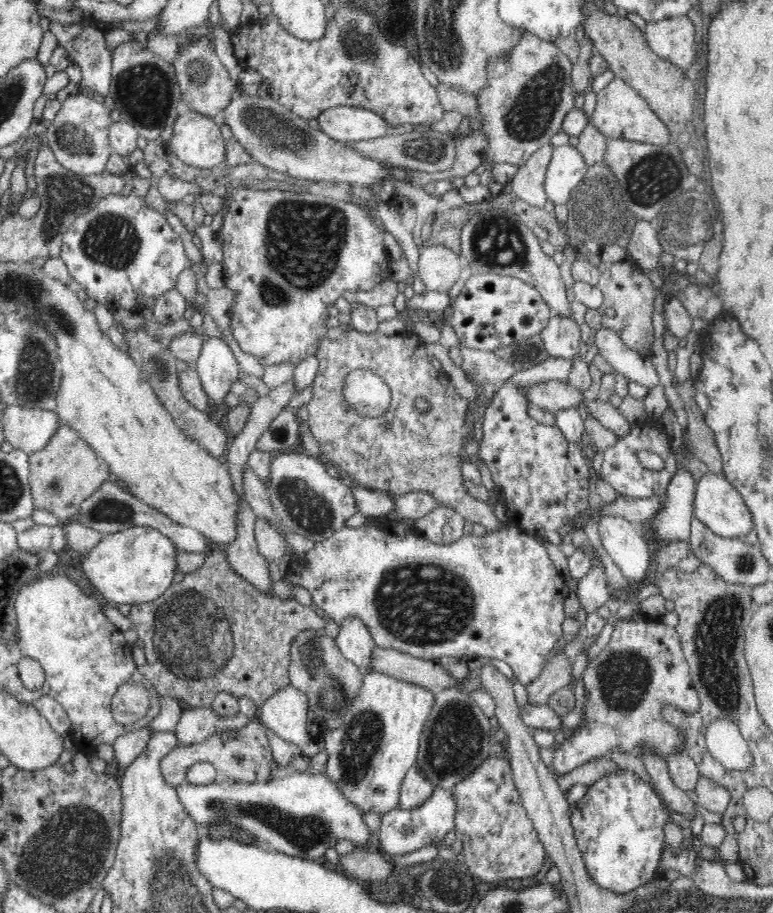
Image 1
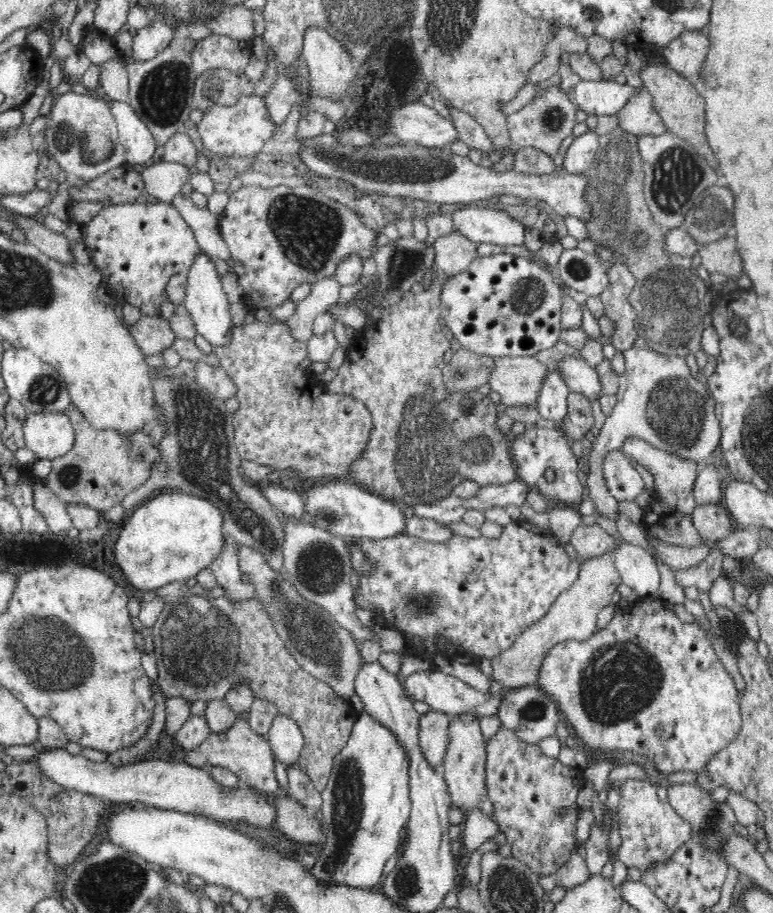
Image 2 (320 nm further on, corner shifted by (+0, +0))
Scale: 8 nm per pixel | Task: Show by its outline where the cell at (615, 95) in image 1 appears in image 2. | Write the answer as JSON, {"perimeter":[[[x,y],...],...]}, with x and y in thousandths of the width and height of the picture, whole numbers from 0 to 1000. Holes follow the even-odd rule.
{"perimeter":[[[836,99],[818,104],[797,127],[801,141],[820,149],[854,149],[863,145],[863,139],[845,116],[843,104]]]}

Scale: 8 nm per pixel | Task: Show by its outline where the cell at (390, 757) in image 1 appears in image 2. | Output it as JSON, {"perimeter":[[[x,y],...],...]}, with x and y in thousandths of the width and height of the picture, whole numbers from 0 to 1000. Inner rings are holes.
{"perimeter":[[[466,780],[455,802],[453,802],[453,808],[448,813],[448,817],[440,821],[440,826],[435,826],[432,830],[432,839],[429,839],[429,846],[427,846],[427,852],[422,859],[422,863],[415,867],[417,873],[417,886],[418,892],[417,901],[420,905],[420,920],[419,927],[417,927],[417,933],[414,938],[409,940],[409,946],[404,949],[398,954],[402,956],[414,968],[446,968],[448,970],[457,970],[458,973],[488,974],[489,966],[494,962],[494,953],[497,947],[507,939],[515,938],[519,932],[517,924],[520,924],[520,907],[525,906],[532,890],[532,874],[529,873],[529,830],[523,824],[521,817],[514,812],[514,808],[499,796],[492,794],[489,790],[481,788],[476,781]]]}

